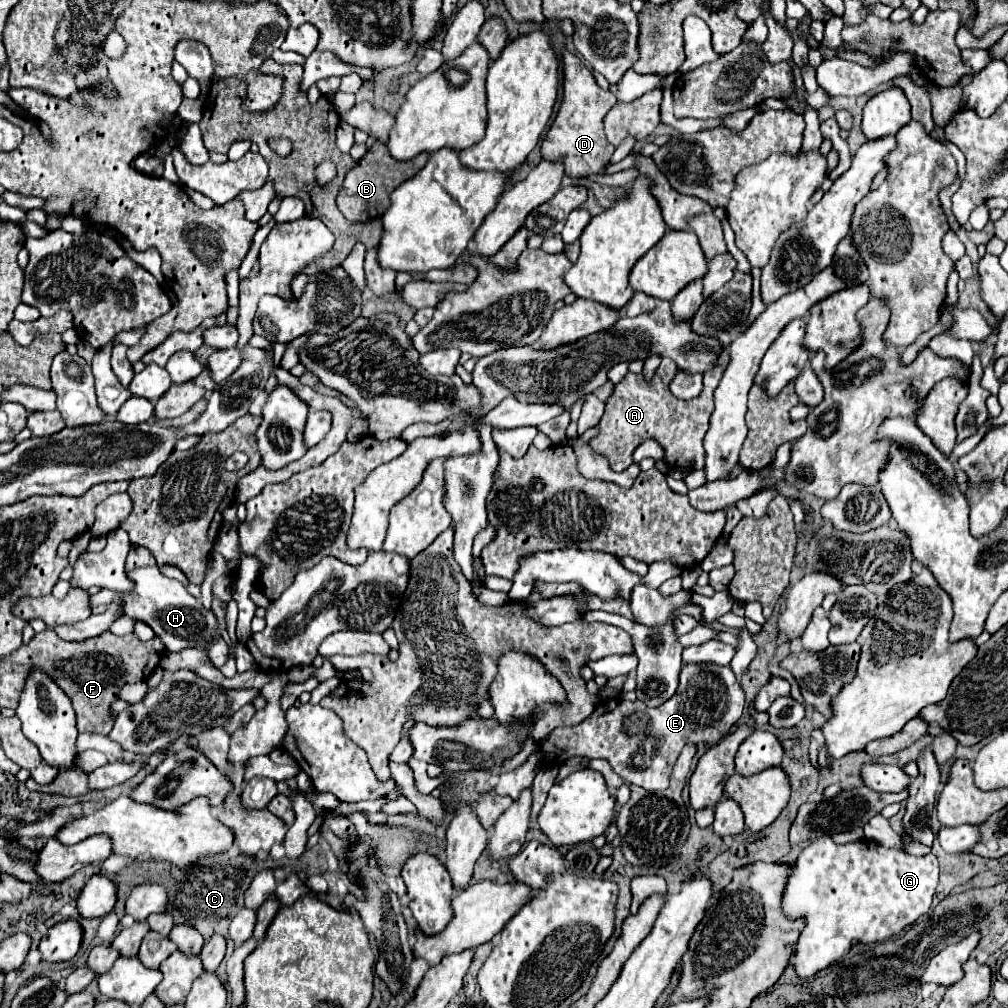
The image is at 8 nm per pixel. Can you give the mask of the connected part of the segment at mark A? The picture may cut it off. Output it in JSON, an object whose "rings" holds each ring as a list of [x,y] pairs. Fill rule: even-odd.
{"rings":[[[723,350],[721,356],[717,356],[717,364],[709,368],[703,376],[703,392],[693,400],[677,400],[671,390],[669,382],[675,374],[675,364],[671,360],[661,360],[661,366],[657,368],[655,376],[647,380],[643,374],[627,372],[627,376],[615,386],[613,394],[605,402],[605,414],[595,426],[599,434],[589,440],[589,446],[605,456],[615,472],[623,472],[631,466],[633,450],[645,442],[647,438],[655,438],[665,448],[665,462],[671,468],[689,468],[699,470],[703,468],[703,452],[701,442],[705,432],[709,430],[709,416],[713,412],[713,392],[729,366],[729,352]]]}

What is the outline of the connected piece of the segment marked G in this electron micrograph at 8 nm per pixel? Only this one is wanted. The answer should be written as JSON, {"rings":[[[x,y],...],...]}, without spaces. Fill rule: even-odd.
{"rings":[[[829,836],[813,840],[795,862],[783,894],[783,912],[789,918],[803,914],[807,918],[807,928],[791,956],[797,974],[813,978],[845,956],[853,944],[873,944],[897,936],[931,908],[937,882],[939,864],[933,854],[915,858],[871,840],[841,846]]]}

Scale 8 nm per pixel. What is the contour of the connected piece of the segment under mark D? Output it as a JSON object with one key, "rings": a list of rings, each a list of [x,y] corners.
{"rings":[[[563,50],[563,68],[565,68],[565,84],[563,84],[563,102],[559,114],[549,128],[547,136],[541,142],[541,156],[545,160],[565,160],[565,174],[573,180],[587,178],[589,174],[605,174],[605,168],[615,152],[615,146],[609,144],[603,130],[605,114],[617,104],[617,98],[603,90],[595,78],[591,68],[587,68],[575,54]]]}

